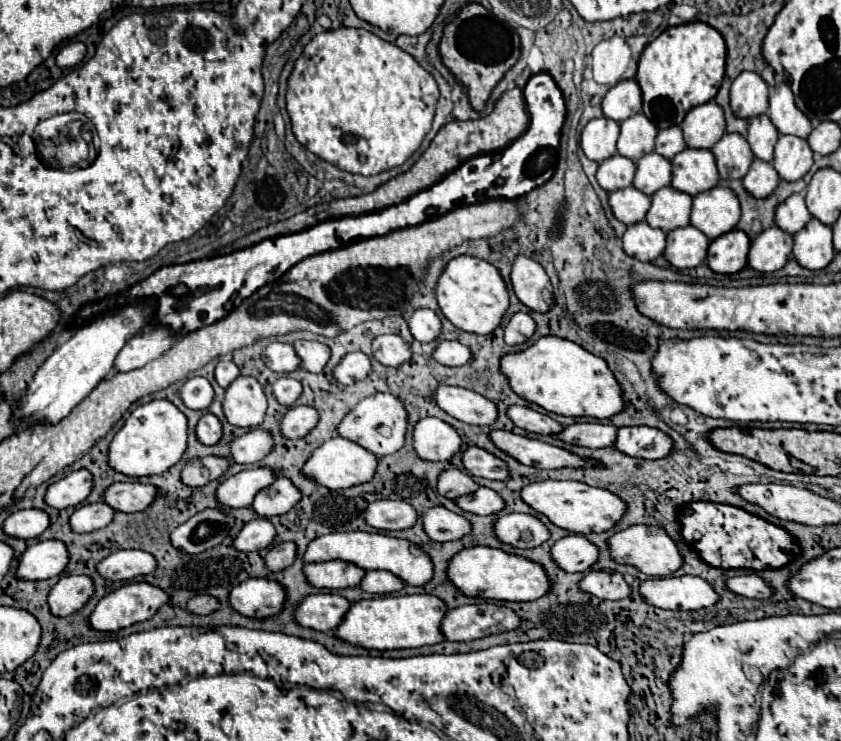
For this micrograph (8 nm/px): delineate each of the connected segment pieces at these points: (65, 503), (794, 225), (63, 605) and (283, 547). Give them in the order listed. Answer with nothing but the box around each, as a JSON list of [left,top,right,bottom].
[[46,469,92,509],[776,193,812,235],[48,575,94,617],[266,541,296,571]]

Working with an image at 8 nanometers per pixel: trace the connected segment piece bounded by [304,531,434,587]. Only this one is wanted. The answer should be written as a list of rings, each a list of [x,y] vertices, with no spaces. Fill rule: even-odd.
[[[346,531],[346,533],[330,533],[330,535],[322,535],[316,537],[308,549],[306,549],[306,557],[308,563],[312,561],[330,561],[330,559],[342,559],[342,561],[350,561],[356,563],[358,567],[372,571],[372,569],[384,569],[390,571],[394,575],[398,575],[400,579],[404,579],[408,585],[426,585],[432,575],[434,575],[434,565],[430,555],[416,543],[410,543],[406,539],[398,539],[398,537],[390,537],[384,533],[366,533],[366,531]]]

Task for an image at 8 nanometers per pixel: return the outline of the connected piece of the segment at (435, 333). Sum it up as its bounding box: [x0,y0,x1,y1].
[410,309,442,343]

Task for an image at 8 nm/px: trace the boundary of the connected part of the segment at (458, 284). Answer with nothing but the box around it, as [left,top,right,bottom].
[436,255,508,335]

